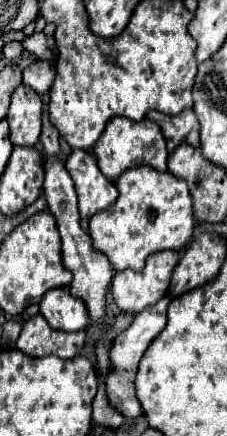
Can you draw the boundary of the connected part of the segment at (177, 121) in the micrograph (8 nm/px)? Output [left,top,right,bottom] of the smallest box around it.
[147,109,197,153]

